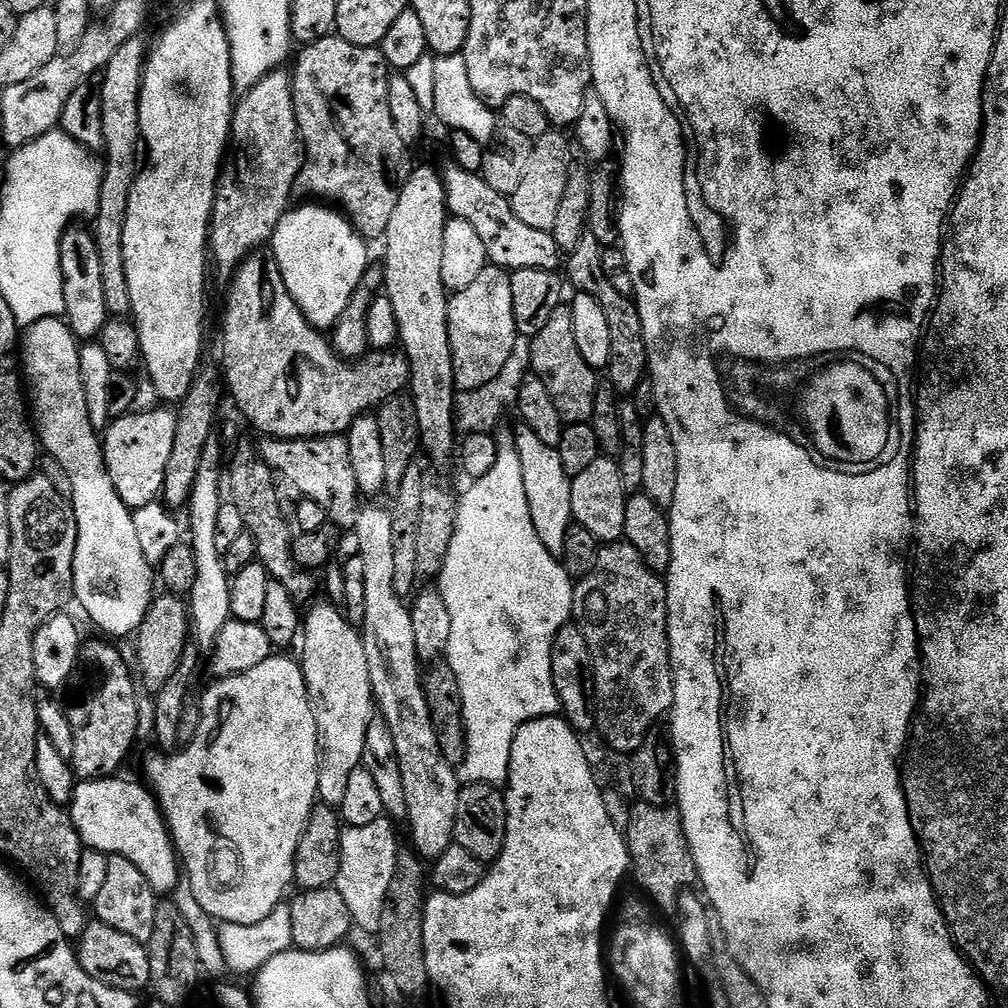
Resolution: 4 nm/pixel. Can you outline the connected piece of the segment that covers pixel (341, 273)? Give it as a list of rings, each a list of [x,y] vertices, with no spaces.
[[[306,202],[285,212],[270,241],[283,282],[314,328],[331,330],[370,267],[367,241],[341,211],[326,204]]]

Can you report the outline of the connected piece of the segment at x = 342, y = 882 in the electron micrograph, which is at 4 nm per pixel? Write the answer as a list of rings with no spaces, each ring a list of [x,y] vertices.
[[[383,816],[369,825],[345,827],[340,833],[339,872],[335,887],[350,911],[353,925],[368,936],[374,936],[381,929],[383,907],[389,893],[400,850],[391,817]]]

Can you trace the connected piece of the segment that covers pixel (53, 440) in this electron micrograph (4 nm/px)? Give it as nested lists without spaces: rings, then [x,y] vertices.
[[[46,318],[34,322],[22,332],[22,376],[30,393],[30,416],[34,421],[34,431],[39,443],[47,455],[53,456],[62,464],[62,468],[69,475],[70,486],[73,487],[70,503],[78,526],[72,571],[75,603],[77,605],[80,603],[84,607],[85,614],[102,631],[109,632],[112,636],[131,637],[140,627],[142,618],[146,618],[146,610],[152,605],[154,568],[144,556],[142,547],[138,543],[132,522],[133,509],[128,508],[119,497],[104,462],[102,440],[99,435],[96,437],[98,428],[92,423],[92,415],[86,406],[86,394],[82,386],[84,375],[80,369],[80,349],[81,345],[76,336],[68,329],[63,319]]]

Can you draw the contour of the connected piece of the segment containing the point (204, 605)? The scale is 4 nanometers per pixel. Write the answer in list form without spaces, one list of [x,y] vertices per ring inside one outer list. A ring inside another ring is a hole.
[[[210,446],[204,452],[204,461],[200,464],[198,478],[192,487],[192,499],[186,505],[188,520],[192,523],[190,543],[198,562],[198,578],[194,578],[194,586],[190,593],[190,636],[198,647],[211,649],[216,643],[222,626],[232,619],[230,610],[230,583],[224,571],[222,553],[214,546],[214,530],[218,527],[218,510],[222,503],[222,464],[220,468],[220,452],[216,446]]]

